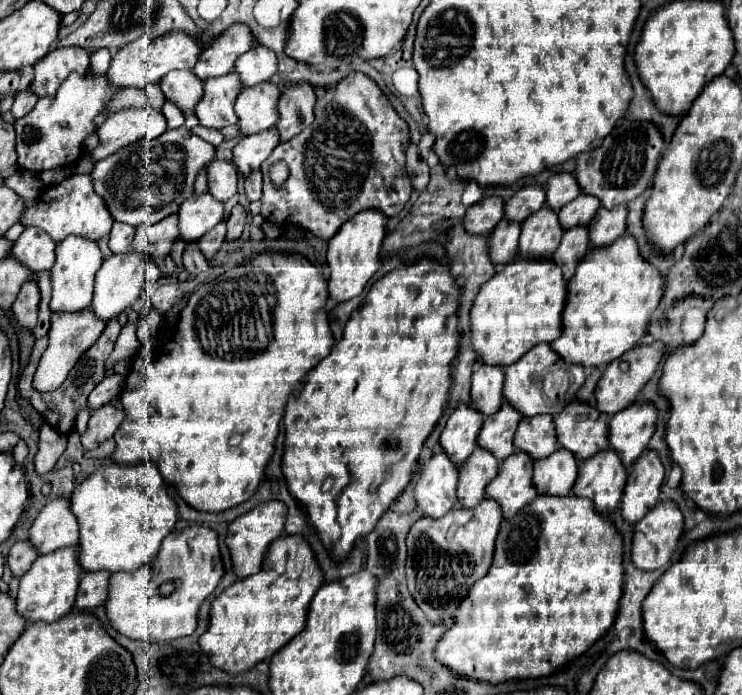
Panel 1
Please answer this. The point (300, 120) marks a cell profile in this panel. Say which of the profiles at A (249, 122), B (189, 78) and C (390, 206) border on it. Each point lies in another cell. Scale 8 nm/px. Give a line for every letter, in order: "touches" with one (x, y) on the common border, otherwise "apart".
A: touches (277, 106)
B: apart
C: touches (304, 127)

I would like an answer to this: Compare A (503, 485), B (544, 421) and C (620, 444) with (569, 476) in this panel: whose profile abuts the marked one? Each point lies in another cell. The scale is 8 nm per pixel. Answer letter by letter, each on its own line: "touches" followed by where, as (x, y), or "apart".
A: touches (532, 477)
B: touches (547, 455)
C: apart

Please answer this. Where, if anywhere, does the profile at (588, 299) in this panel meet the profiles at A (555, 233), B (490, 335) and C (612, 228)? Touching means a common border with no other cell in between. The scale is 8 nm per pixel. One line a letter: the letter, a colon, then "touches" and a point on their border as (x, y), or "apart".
A: apart
B: touches (562, 313)
C: touches (609, 244)

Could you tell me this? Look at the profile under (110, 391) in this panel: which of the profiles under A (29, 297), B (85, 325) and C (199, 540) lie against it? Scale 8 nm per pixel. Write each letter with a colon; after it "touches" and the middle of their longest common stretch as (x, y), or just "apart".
A: apart
B: apart
C: apart

